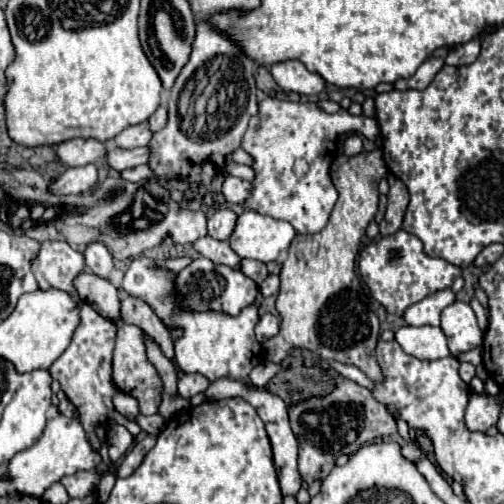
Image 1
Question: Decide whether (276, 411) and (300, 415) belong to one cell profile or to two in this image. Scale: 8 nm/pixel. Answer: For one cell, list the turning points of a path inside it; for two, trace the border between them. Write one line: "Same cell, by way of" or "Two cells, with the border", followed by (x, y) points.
Two cells, with the border (288, 407), (291, 429), (293, 430), (293, 433), (295, 433), (298, 441), (299, 471), (305, 486)

